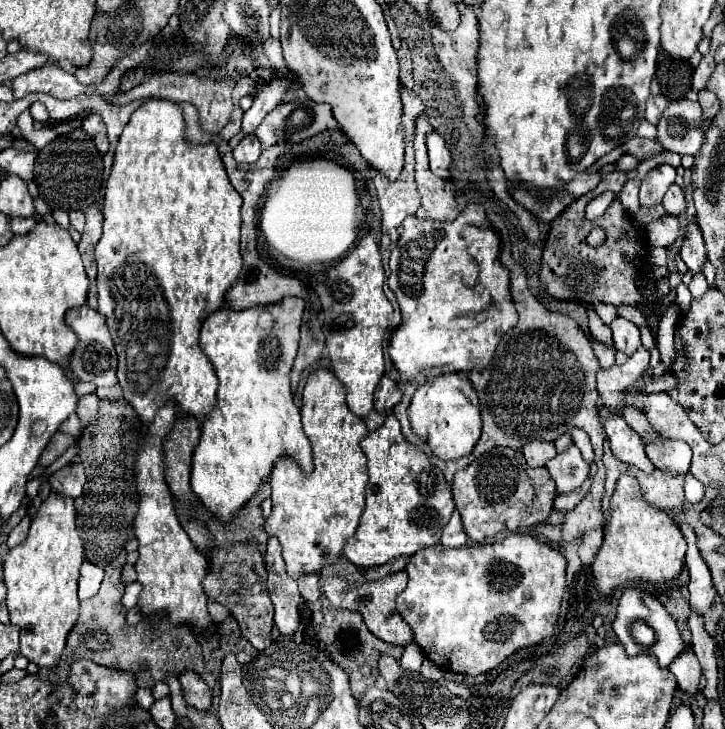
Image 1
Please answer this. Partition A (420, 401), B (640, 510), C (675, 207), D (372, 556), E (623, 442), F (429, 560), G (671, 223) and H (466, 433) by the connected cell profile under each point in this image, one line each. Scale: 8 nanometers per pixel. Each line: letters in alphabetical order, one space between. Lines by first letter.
A H
B
C
D
E
F
G

